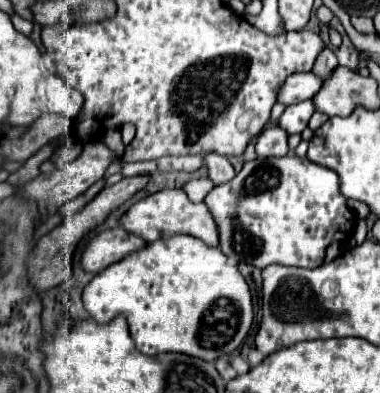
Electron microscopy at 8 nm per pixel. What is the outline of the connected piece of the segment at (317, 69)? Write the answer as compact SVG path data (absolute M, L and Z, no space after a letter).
M323 47L323 51L317 55L317 61L313 65L313 73L321 79L325 79L325 75L329 75L329 71L333 71L333 67L337 67L337 57L329 47Z

